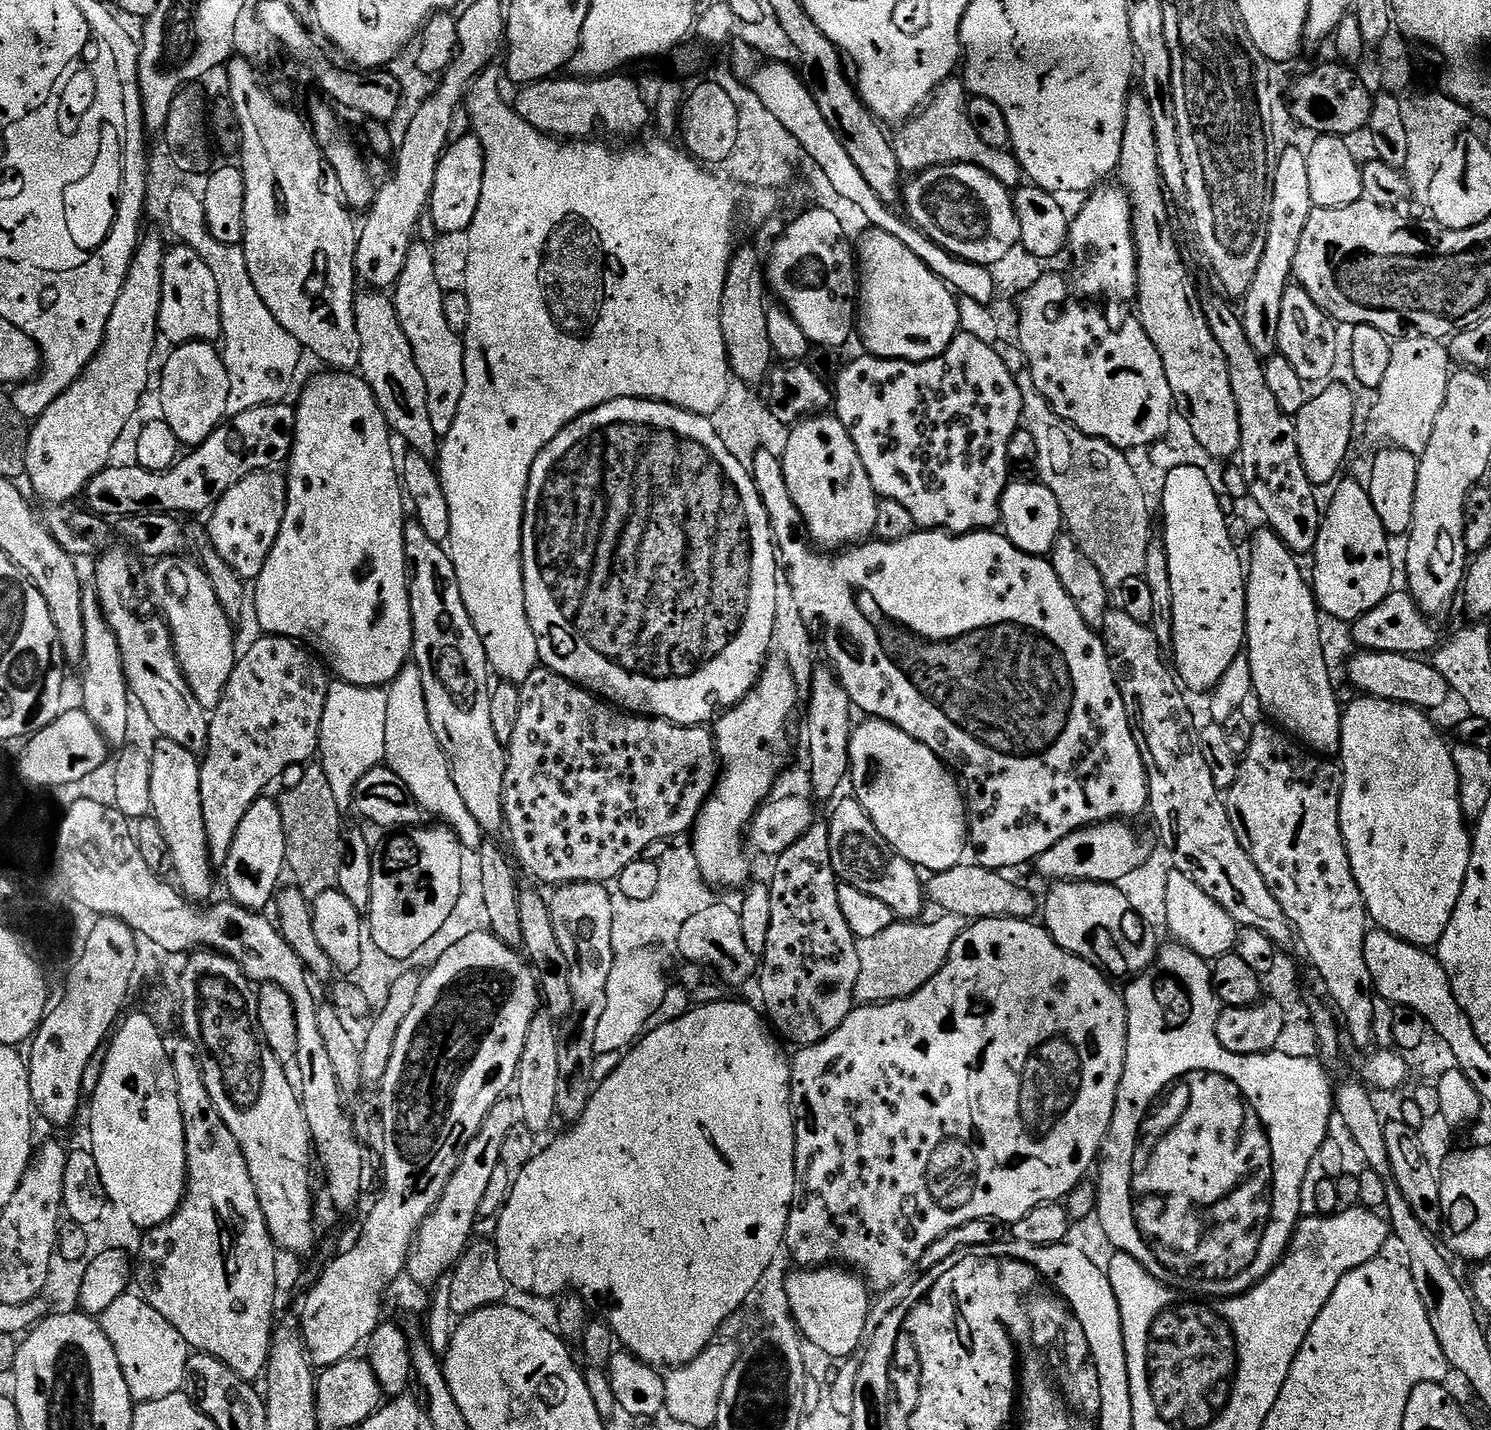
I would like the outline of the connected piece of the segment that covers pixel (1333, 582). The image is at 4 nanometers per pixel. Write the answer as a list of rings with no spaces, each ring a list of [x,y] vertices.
[[[1343,480],[1331,489],[1332,501],[1328,508],[1326,504],[1326,515],[1320,522],[1320,533],[1314,549],[1316,561],[1312,564],[1312,572],[1310,568],[1310,583],[1312,591],[1316,593],[1316,603],[1325,617],[1333,616],[1336,620],[1354,622],[1362,614],[1374,610],[1374,606],[1382,603],[1388,593],[1393,591],[1392,552],[1388,549],[1390,537],[1382,526],[1382,518],[1378,518],[1374,510],[1374,502],[1370,502],[1367,487],[1361,481],[1359,484],[1356,480]]]

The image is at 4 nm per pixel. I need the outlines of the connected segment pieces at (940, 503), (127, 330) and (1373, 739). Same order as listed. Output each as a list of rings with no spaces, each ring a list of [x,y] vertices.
[[[957,334],[950,346],[941,356],[932,360],[884,360],[881,356],[860,354],[840,372],[834,383],[834,415],[846,426],[854,446],[858,450],[858,458],[862,458],[862,466],[866,466],[866,474],[870,474],[870,482],[874,486],[877,497],[894,502],[902,502],[906,510],[910,510],[910,518],[914,518],[917,526],[924,530],[947,530],[953,534],[992,530],[1000,524],[1000,499],[1010,483],[1008,470],[1010,461],[1008,447],[1017,429],[1021,427],[1023,417],[1023,400],[1013,369],[1004,365],[997,349],[986,342],[978,342],[978,338]]]
[[[145,235],[139,241],[136,248],[136,253],[133,254],[132,264],[129,267],[129,272],[126,274],[125,284],[122,286],[121,293],[118,294],[118,300],[114,305],[114,310],[110,314],[110,322],[106,326],[106,334],[104,341],[100,343],[100,348],[96,351],[96,357],[92,359],[87,366],[84,367],[82,373],[76,381],[68,387],[62,395],[50,402],[50,406],[38,417],[35,417],[34,423],[31,425],[28,433],[28,453],[24,459],[24,471],[26,473],[26,480],[32,483],[32,488],[44,500],[49,500],[49,505],[55,506],[58,504],[68,504],[69,502],[83,493],[84,487],[90,482],[90,478],[94,478],[94,474],[98,474],[103,468],[109,467],[112,456],[112,451],[116,448],[116,443],[120,440],[120,435],[128,428],[128,423],[132,420],[132,415],[140,408],[140,399],[144,396],[144,391],[148,388],[148,375],[152,372],[152,355],[156,352],[156,340],[158,341],[158,329],[160,323],[158,322],[158,314],[160,313],[160,303],[162,302],[162,266],[164,265],[164,253],[166,251],[166,243],[160,236]]]
[[[1361,695],[1352,705],[1343,709],[1340,718],[1340,751],[1338,767],[1342,773],[1340,785],[1340,829],[1344,844],[1348,848],[1350,870],[1358,882],[1358,890],[1362,890],[1367,913],[1371,923],[1381,932],[1388,932],[1415,948],[1431,949],[1439,944],[1454,910],[1458,906],[1458,898],[1462,894],[1462,886],[1466,882],[1466,870],[1470,866],[1472,853],[1472,837],[1469,821],[1464,819],[1460,791],[1458,790],[1458,770],[1454,770],[1454,758],[1450,744],[1440,737],[1438,729],[1423,708],[1415,708],[1409,704],[1399,704],[1397,700],[1379,700],[1377,696]]]

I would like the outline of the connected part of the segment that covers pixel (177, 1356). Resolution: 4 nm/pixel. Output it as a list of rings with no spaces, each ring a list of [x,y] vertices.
[[[122,1295],[99,1317],[98,1323],[118,1354],[133,1401],[161,1400],[185,1387],[190,1359],[188,1343],[154,1306],[144,1301],[143,1296]]]

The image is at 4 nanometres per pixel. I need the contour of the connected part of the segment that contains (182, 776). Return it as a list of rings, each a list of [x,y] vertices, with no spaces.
[[[163,738],[150,748],[152,777],[150,778],[151,815],[162,830],[168,847],[171,871],[176,871],[175,883],[189,901],[204,902],[212,892],[214,867],[208,856],[206,825],[203,822],[202,795],[199,794],[201,761],[197,753]]]

